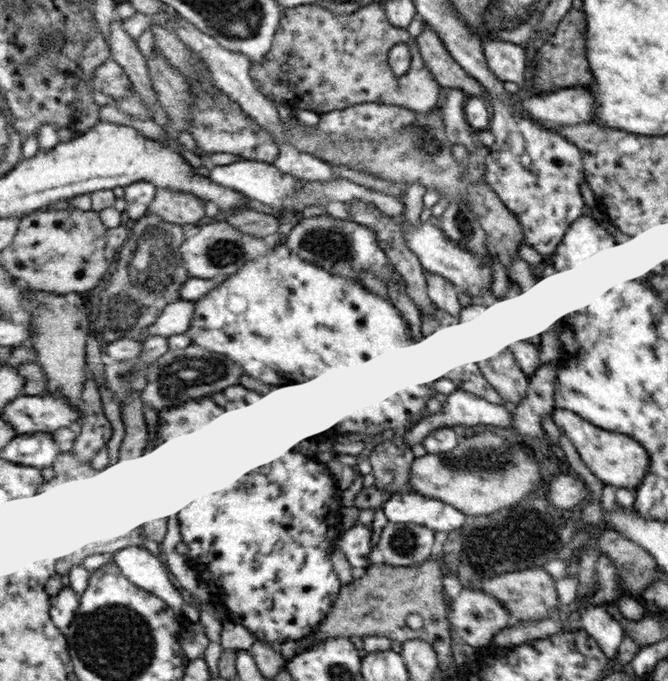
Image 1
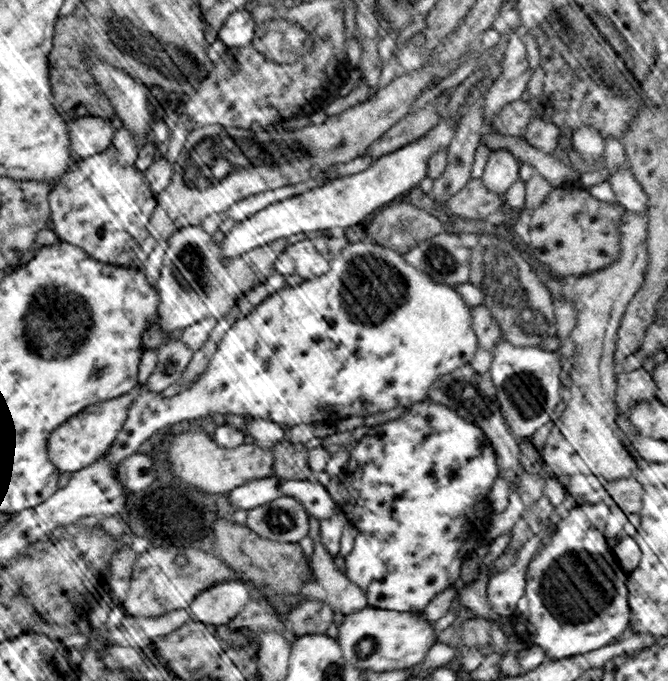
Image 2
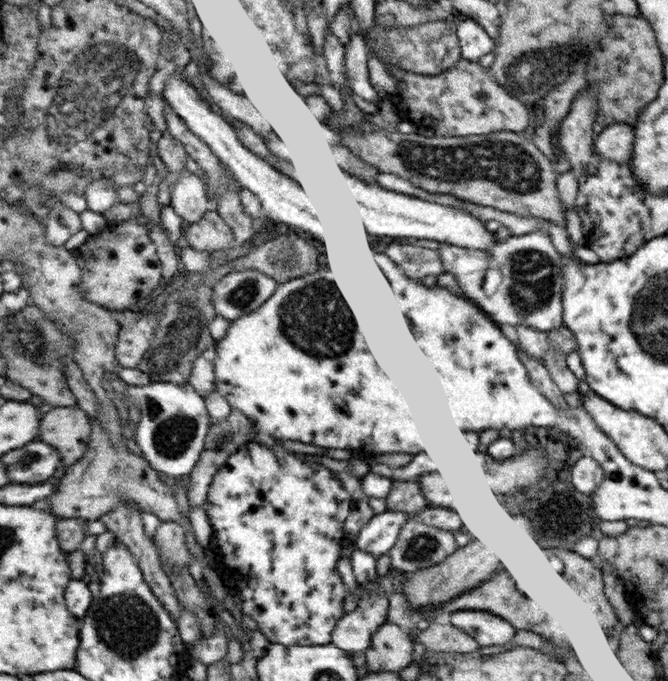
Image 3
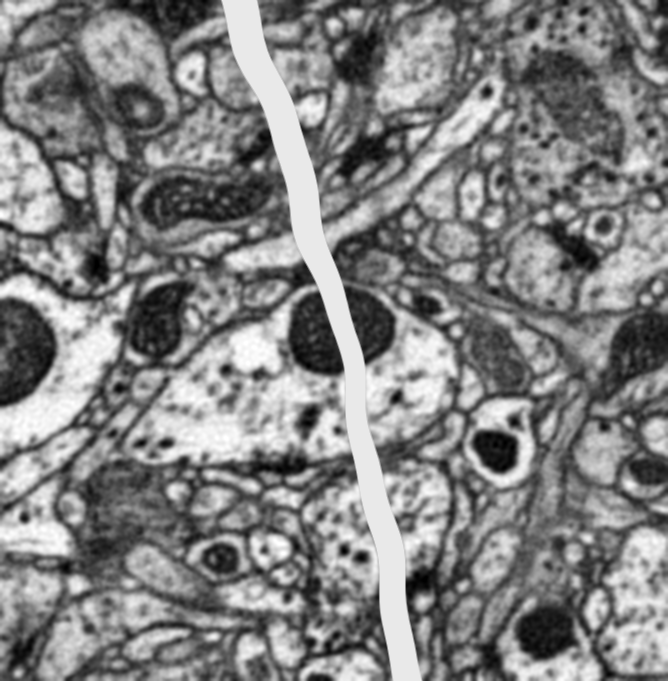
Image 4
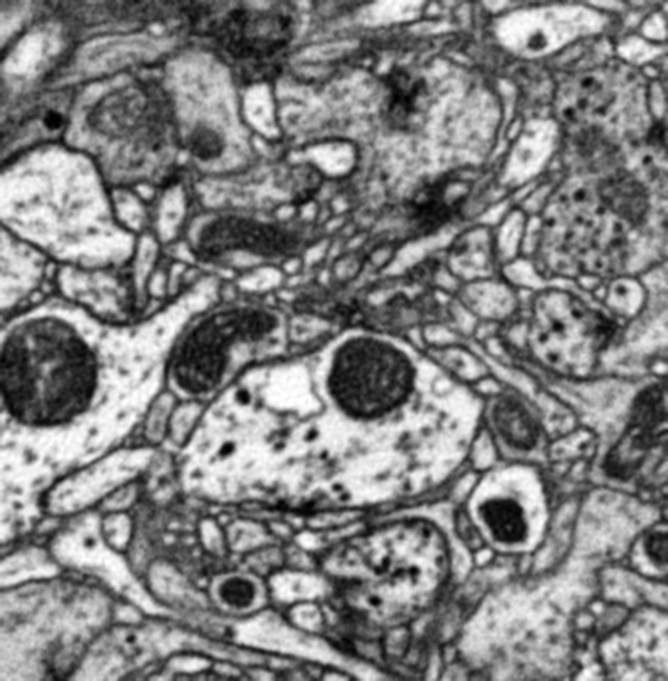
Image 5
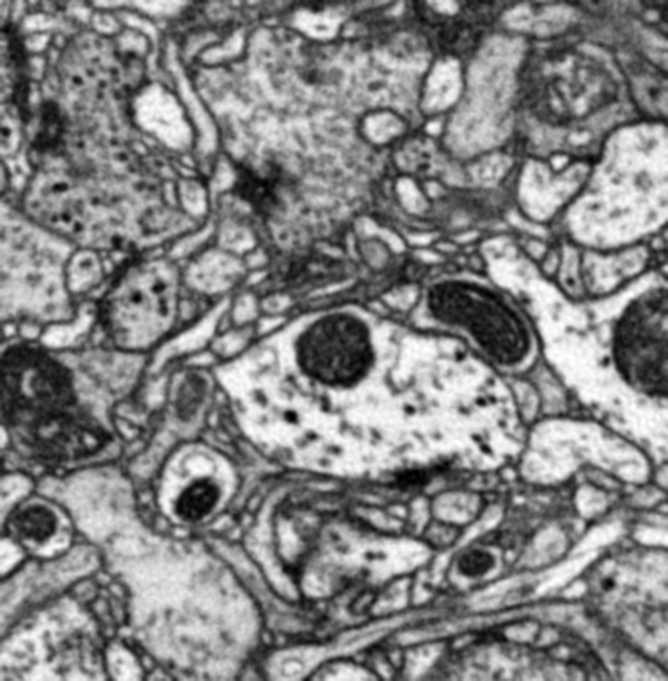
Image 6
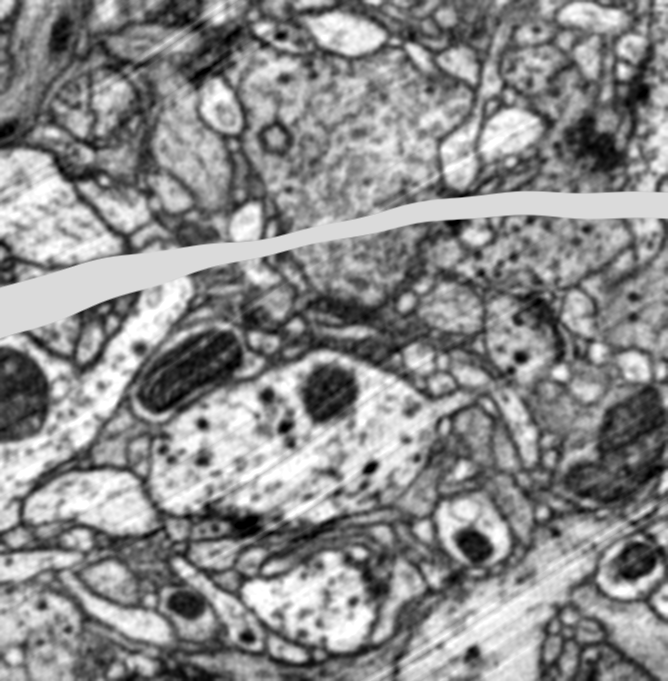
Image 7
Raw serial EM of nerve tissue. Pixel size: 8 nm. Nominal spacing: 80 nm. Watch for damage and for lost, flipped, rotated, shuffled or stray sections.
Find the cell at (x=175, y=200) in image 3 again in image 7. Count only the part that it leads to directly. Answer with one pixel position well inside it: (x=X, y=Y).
(x=473, y=231)

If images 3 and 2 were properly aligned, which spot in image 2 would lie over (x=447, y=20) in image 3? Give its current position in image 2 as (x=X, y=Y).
(x=264, y=11)

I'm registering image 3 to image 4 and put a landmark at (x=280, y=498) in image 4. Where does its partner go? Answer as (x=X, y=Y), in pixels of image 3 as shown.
(x=369, y=487)

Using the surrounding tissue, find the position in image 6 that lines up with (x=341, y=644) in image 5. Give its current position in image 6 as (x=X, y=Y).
(x=368, y=617)

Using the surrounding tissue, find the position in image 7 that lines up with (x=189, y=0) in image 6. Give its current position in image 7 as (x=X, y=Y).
(x=470, y=22)

